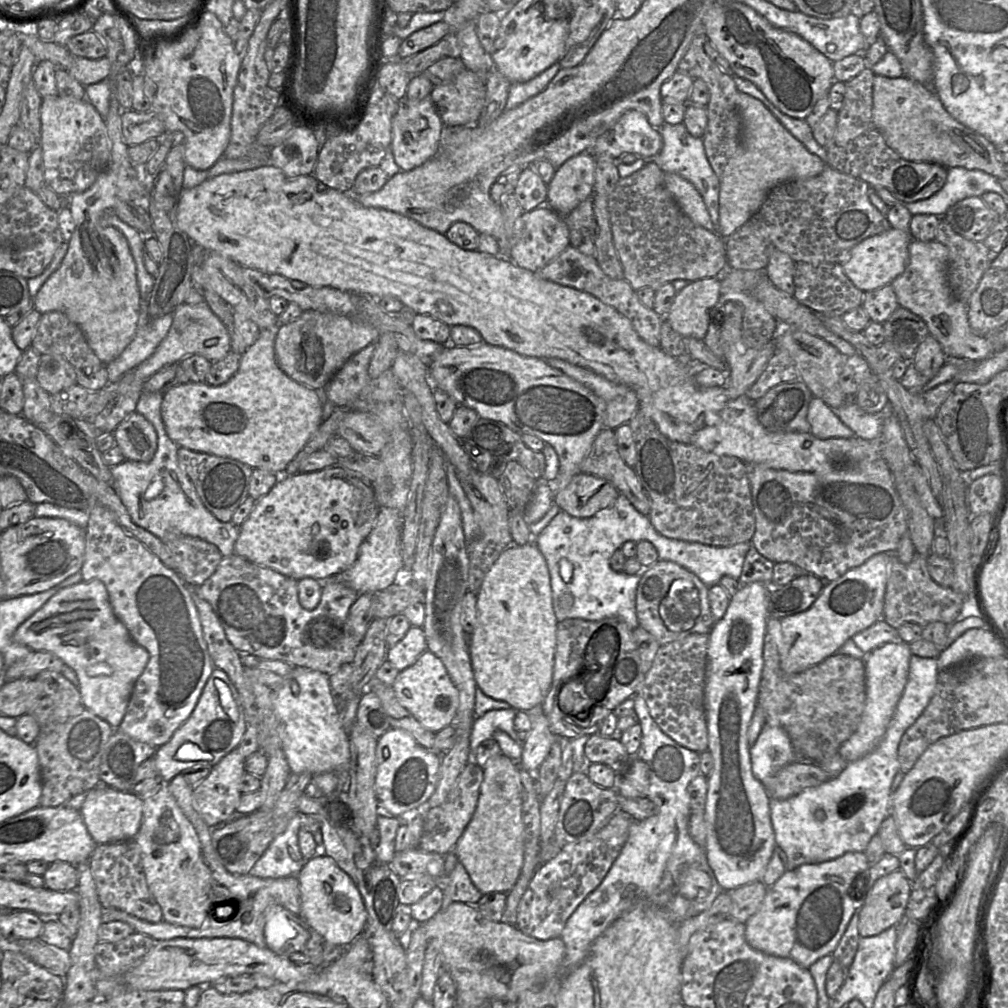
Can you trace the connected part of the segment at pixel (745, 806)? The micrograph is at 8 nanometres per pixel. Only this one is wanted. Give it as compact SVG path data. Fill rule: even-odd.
M752 582L743 587L741 587L738 592L731 597L729 606L724 614L724 616L717 621L711 629L709 634L709 645L707 650L707 664L706 664L706 685L705 685L705 710L706 710L706 725L708 733L708 751L712 754L713 758L713 768L708 779L708 791L707 799L705 805L704 817L706 821L706 845L705 853L707 862L712 869L716 881L722 890L730 891L737 887L746 885L755 881L762 881L766 866L777 848L775 841L775 834L772 827L771 817L770 817L770 796L764 784L759 781L752 772L752 764L750 757L750 744L748 743L748 727L751 723L754 710L757 705L759 686L763 670L763 647L764 638L766 635L766 627L768 621L769 612L769 599L770 590L765 585L760 582Z

